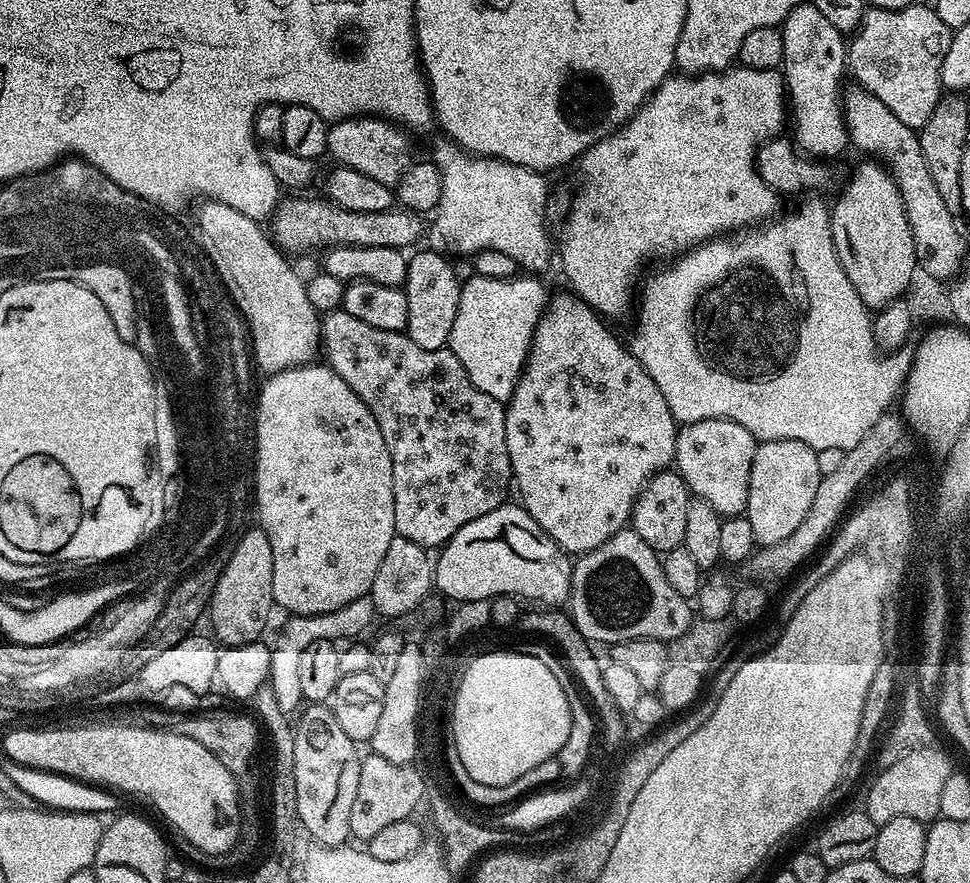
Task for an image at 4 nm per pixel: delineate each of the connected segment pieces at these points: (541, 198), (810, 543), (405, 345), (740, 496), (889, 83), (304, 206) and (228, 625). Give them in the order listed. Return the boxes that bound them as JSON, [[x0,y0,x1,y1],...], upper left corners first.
[[430,142,554,274],[746,410,906,578],[320,310,512,550],[675,420,758,517],[846,2,953,116],[270,194,426,253],[210,526,274,648]]

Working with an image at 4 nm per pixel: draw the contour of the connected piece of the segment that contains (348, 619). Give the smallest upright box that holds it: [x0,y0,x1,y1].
[268,596,377,713]

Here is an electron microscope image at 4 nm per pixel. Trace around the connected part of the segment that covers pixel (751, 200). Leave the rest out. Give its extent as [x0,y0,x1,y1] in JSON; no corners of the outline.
[558,66,786,318]

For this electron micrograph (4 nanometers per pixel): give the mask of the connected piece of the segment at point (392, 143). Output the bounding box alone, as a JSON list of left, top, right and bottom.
[328,116,412,187]

